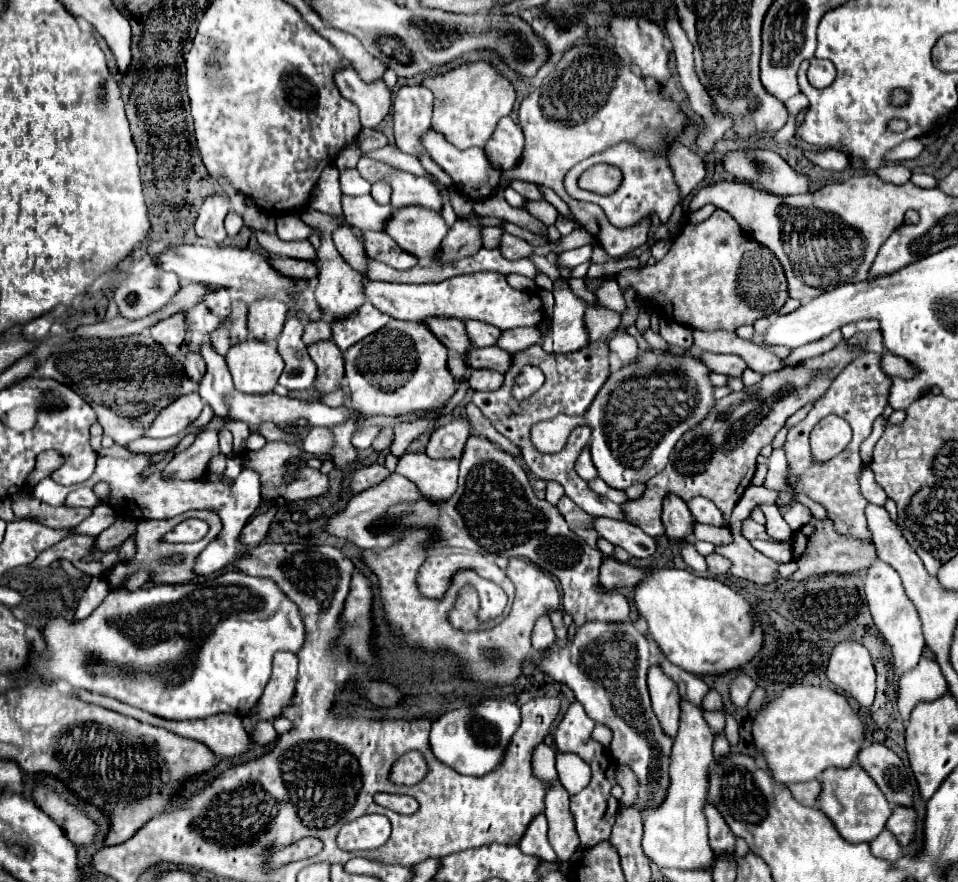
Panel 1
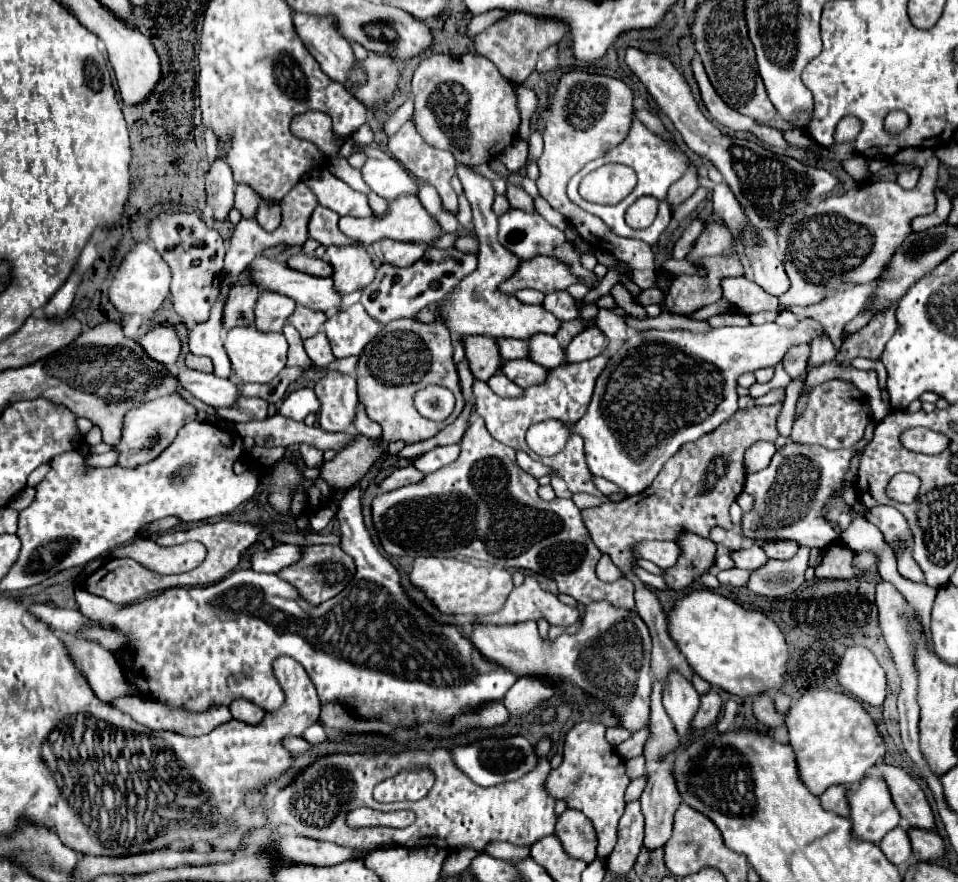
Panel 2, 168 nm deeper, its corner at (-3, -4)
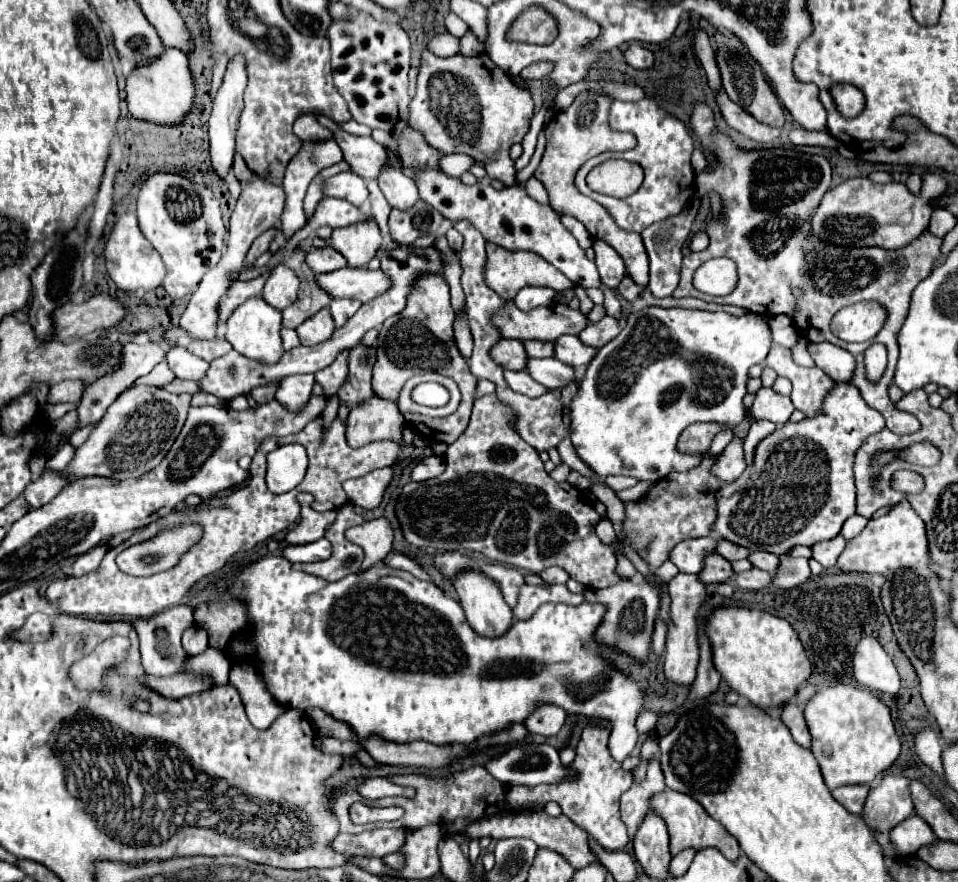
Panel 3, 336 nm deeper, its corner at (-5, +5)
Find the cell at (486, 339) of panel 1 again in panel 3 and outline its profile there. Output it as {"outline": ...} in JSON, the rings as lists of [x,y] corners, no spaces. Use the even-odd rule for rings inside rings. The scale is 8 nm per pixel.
{"outline":[[[523,341],[525,351],[529,357],[551,357],[553,355],[553,343],[545,341]]]}

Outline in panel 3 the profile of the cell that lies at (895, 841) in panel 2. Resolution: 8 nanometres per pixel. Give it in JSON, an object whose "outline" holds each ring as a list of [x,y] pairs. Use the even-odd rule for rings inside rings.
{"outline":[[[911,815],[905,821],[901,821],[897,827],[891,829],[889,839],[897,855],[913,855],[925,843],[933,843],[935,833],[921,817]]]}

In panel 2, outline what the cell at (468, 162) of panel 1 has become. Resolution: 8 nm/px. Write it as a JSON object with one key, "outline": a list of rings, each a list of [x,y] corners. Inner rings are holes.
{"outline":[[[457,168],[457,176],[473,208],[473,222],[479,236],[479,266],[473,274],[461,280],[447,294],[443,302],[423,308],[415,318],[423,324],[431,324],[439,316],[443,316],[443,322],[447,324],[453,336],[491,336],[491,338],[519,338],[519,340],[529,340],[535,334],[555,336],[557,330],[561,328],[561,320],[555,318],[549,310],[545,310],[543,306],[521,304],[515,296],[509,296],[497,290],[501,282],[505,282],[507,278],[515,274],[521,260],[497,242],[497,216],[491,210],[495,192],[493,192],[491,182],[469,168]]]}

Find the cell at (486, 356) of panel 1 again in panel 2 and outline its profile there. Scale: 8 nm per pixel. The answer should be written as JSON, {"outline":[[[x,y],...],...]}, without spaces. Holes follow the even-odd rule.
{"outline":[[[505,360],[501,372],[521,388],[537,386],[547,380],[547,368],[535,364],[533,360]]]}

